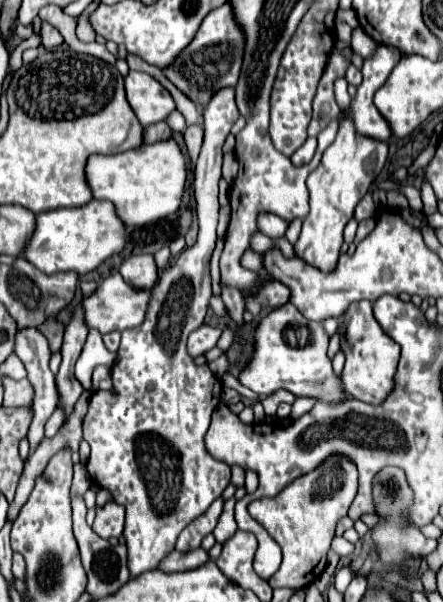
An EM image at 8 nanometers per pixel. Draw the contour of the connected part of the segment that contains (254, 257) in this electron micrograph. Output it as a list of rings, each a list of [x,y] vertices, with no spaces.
[[[246,249],[246,255],[242,257],[242,261],[240,261],[240,265],[244,267],[244,269],[250,269],[250,271],[256,271],[256,273],[260,273],[262,271],[262,265],[260,265],[260,257],[258,257],[258,253],[254,253],[252,249]]]

